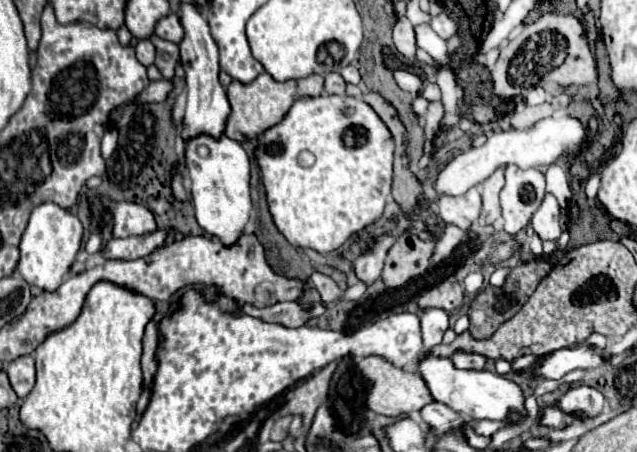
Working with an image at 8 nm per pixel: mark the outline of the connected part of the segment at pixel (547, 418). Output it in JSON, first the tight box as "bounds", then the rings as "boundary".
{"bounds":[542,406,574,428],"boundary":[[[548,406],[544,408],[544,416],[542,416],[542,424],[550,426],[550,428],[564,428],[566,424],[570,424],[574,418],[564,414],[558,406]]]}

